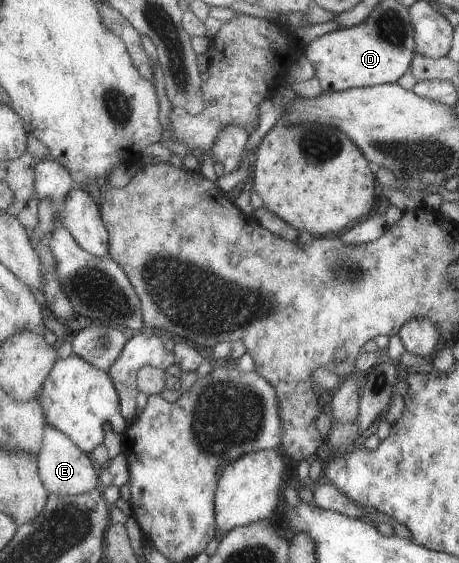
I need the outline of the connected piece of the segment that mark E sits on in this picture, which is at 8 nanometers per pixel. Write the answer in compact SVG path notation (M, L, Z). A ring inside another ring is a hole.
M43 421L43 437L41 437L41 448L37 457L37 474L41 479L41 485L51 493L57 495L73 496L93 489L99 488L98 475L91 465L87 453L83 453L65 433L61 433L59 429L47 425L47 421Z

